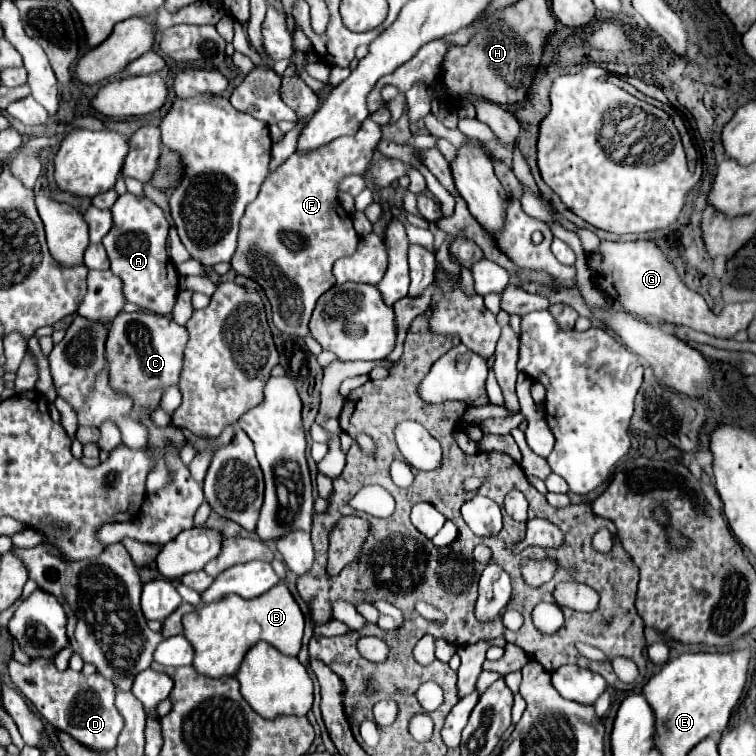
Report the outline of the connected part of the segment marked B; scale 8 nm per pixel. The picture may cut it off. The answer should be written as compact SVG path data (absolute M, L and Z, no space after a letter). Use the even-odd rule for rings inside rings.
M284 582L276 584L262 596L250 600L228 594L216 602L202 604L196 612L186 614L182 624L184 624L184 636L196 650L194 668L210 678L234 676L236 670L240 668L244 654L260 640L270 642L282 654L296 656L300 652L304 632L304 616Z

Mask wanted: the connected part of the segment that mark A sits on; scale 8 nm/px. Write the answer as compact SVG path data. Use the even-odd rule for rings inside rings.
M124 194L112 206L114 226L104 236L102 244L110 258L110 270L124 282L124 296L128 302L156 314L170 314L178 294L178 274L166 254L166 234L170 224L162 210L148 198Z

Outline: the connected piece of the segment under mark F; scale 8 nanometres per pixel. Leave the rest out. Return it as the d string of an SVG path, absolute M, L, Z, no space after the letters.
M372 118L362 122L362 128L354 136L336 138L334 142L324 144L322 148L310 152L294 152L284 164L280 164L268 178L264 180L260 194L256 200L246 208L246 216L240 220L240 234L238 234L238 248L232 256L232 270L242 274L254 282L258 282L272 304L272 320L280 332L306 336L308 322L316 300L334 286L336 278L332 274L332 264L338 258L352 256L358 244L358 234L352 226L350 216L336 200L338 196L338 182L348 174L364 174L370 166L372 150L382 138L382 128Z

